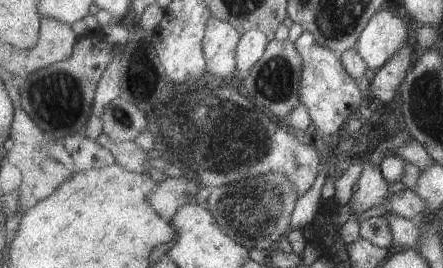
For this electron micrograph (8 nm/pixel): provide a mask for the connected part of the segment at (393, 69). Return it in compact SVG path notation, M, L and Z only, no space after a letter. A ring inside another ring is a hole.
M409 44L402 47L380 70L372 72L370 91L373 98L384 100L384 102L392 102L396 98L398 88L412 66L411 46Z

